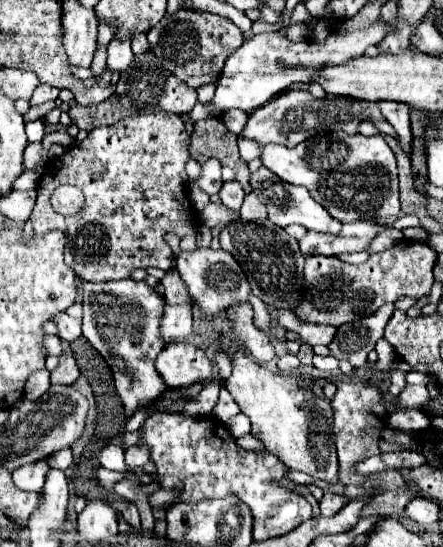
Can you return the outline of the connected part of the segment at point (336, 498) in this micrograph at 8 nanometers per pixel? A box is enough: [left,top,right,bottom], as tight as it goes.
[320,491,348,517]

